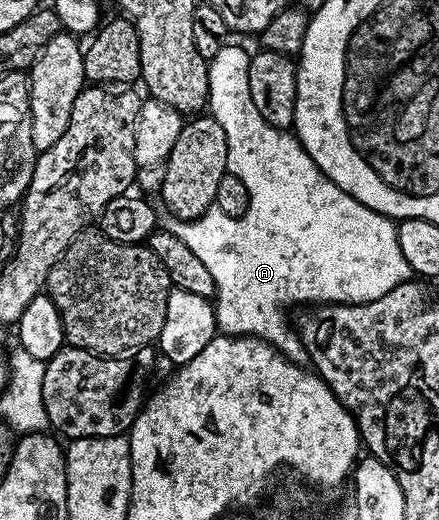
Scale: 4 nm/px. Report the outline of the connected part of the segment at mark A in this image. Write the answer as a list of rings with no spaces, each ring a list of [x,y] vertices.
[[[228,42],[225,46],[221,46],[221,50],[217,50],[217,54],[207,66],[207,73],[209,74],[209,115],[217,122],[221,122],[221,130],[225,130],[227,167],[233,175],[241,178],[241,182],[245,182],[245,190],[249,190],[249,198],[251,199],[249,210],[241,218],[229,218],[229,214],[221,214],[221,210],[213,206],[200,220],[172,219],[171,224],[169,224],[169,231],[177,234],[177,238],[181,238],[181,242],[185,242],[189,246],[189,250],[193,250],[193,254],[197,254],[197,258],[201,258],[201,262],[205,262],[209,274],[213,274],[213,282],[215,283],[213,303],[215,305],[215,322],[218,331],[228,336],[256,336],[258,340],[265,340],[268,344],[272,344],[287,359],[299,362],[305,356],[303,343],[299,341],[296,329],[292,325],[291,328],[287,325],[287,316],[283,313],[286,308],[291,308],[294,304],[303,304],[299,306],[368,304],[385,294],[389,294],[389,290],[393,290],[397,285],[412,279],[413,273],[409,262],[405,262],[405,254],[401,254],[401,246],[397,244],[396,221],[390,216],[383,216],[369,206],[357,202],[357,198],[353,198],[345,190],[341,190],[341,186],[334,184],[317,166],[317,162],[313,162],[313,158],[305,151],[298,136],[290,131],[269,126],[269,122],[265,122],[265,118],[261,118],[261,113],[253,102],[253,94],[249,94],[249,62],[251,58],[252,53],[250,51],[246,52],[241,45],[235,44],[235,42]]]

